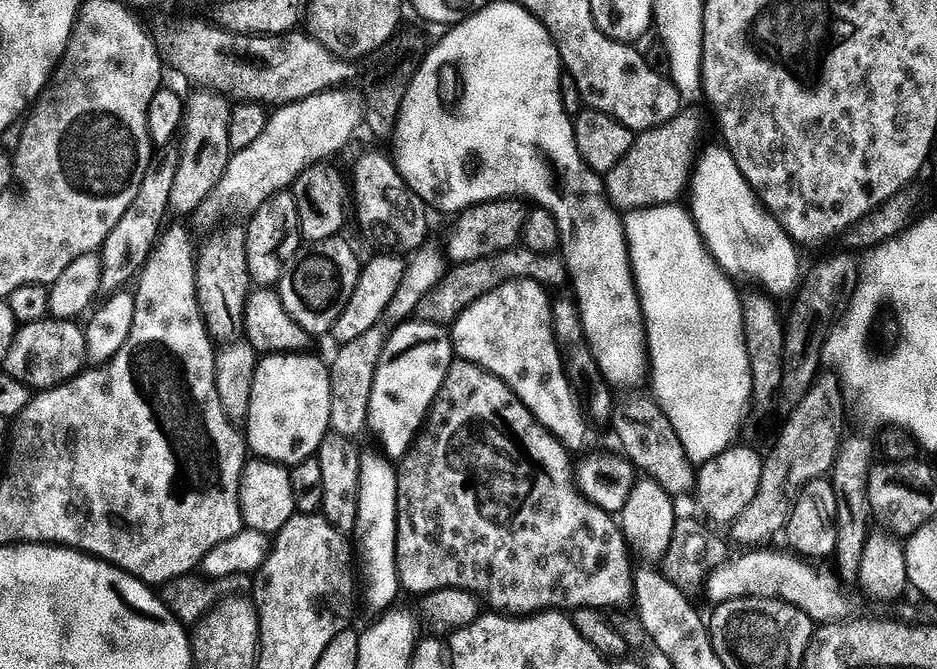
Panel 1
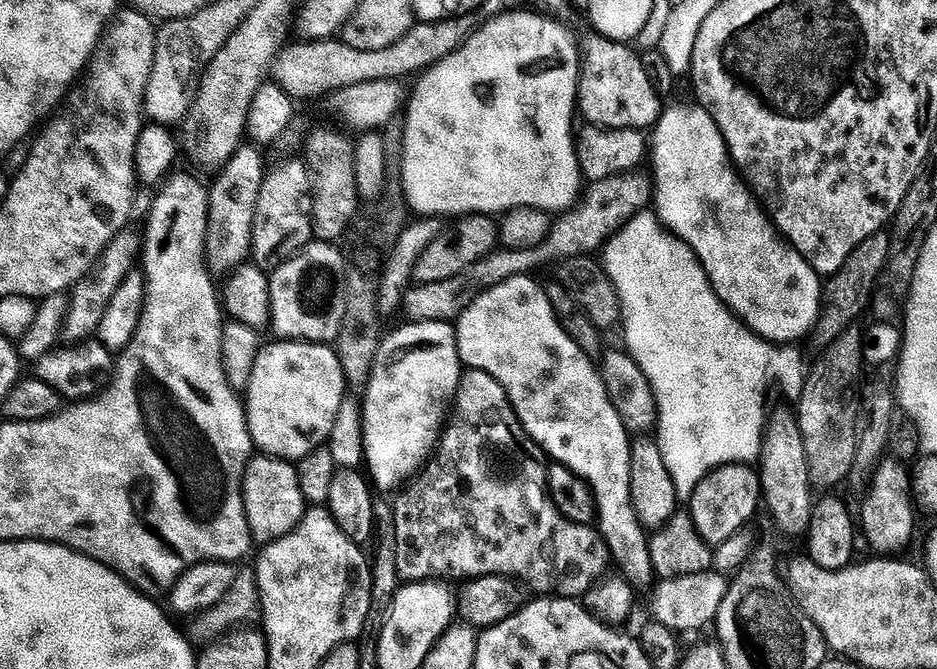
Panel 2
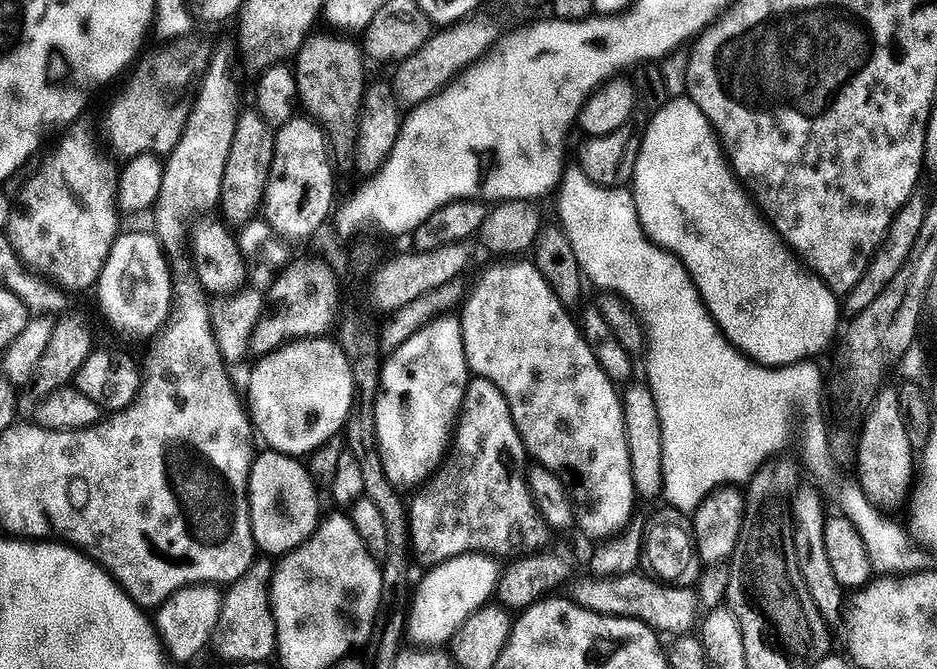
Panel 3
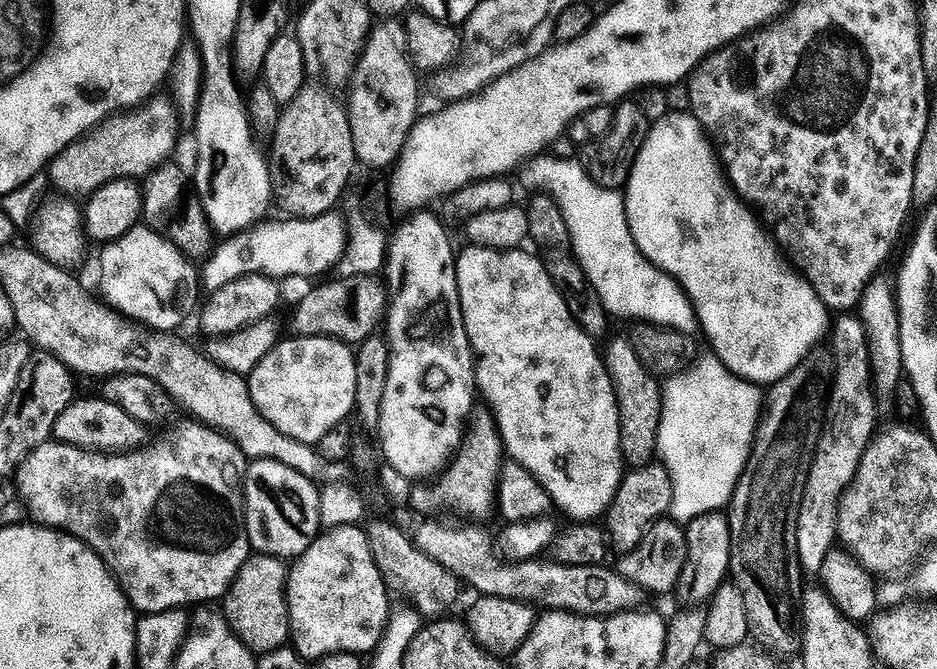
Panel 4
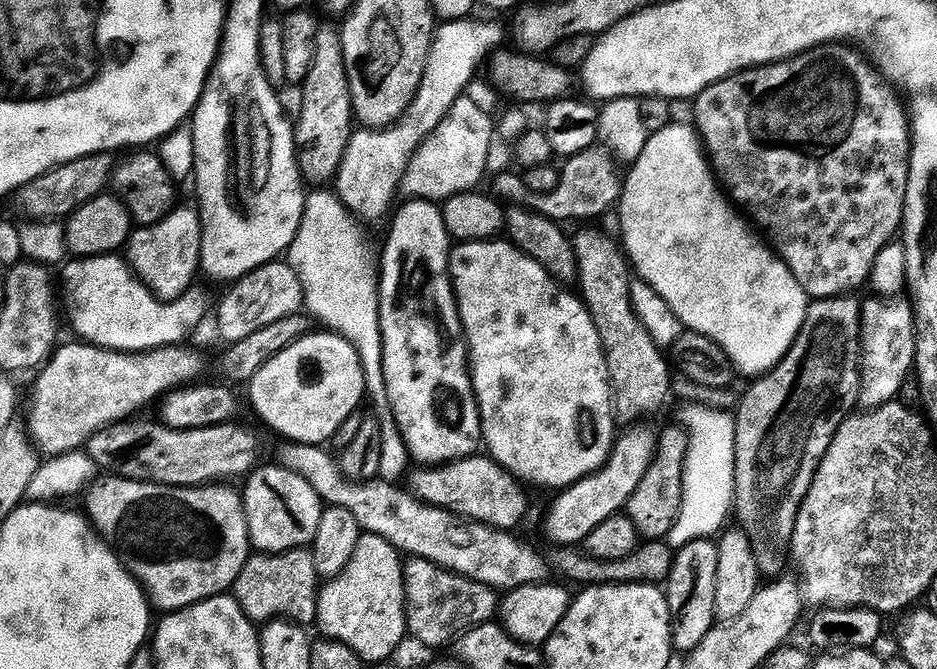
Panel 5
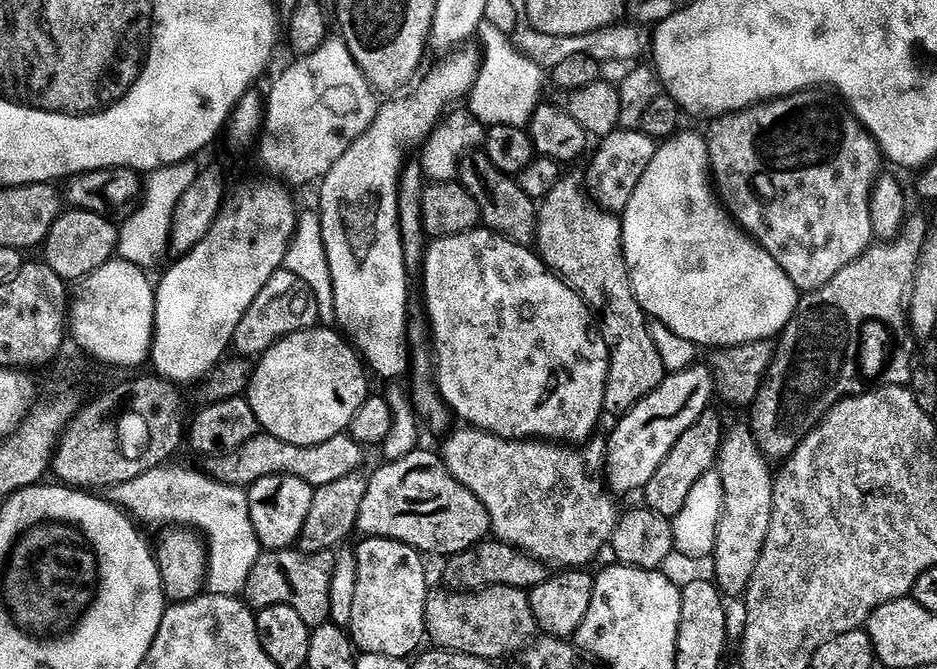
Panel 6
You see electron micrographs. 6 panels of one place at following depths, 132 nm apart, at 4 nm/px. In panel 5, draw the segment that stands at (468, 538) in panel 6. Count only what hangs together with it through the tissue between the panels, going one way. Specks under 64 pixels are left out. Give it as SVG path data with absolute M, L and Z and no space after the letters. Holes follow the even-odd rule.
M487 454L468 456L453 464L420 466L409 471L406 477L408 495L421 504L441 508L465 521L484 524L493 530L516 530L523 522L528 512L528 496L523 490L521 481Z

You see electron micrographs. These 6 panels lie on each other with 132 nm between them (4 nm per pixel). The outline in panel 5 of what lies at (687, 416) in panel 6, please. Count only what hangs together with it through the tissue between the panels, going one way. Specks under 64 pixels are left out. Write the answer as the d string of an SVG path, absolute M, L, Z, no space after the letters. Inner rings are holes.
M646 424L633 425L617 437L606 464L599 471L563 489L544 520L544 534L549 545L577 547L595 527L619 515L653 464L658 450L658 437L657 431L646 427Z

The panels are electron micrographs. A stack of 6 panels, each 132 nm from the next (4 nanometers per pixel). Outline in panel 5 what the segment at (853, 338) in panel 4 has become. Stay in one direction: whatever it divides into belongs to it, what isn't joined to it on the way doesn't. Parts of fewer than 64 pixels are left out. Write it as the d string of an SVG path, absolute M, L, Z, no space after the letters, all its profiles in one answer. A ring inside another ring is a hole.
M870 296L870 299L865 299L861 303L861 325L860 354L862 354L862 374L860 376L859 373L858 376L857 401L861 409L868 411L870 409L877 408L878 406L893 403L903 393L903 388L913 373L916 360L915 308L912 307L911 301L906 306L904 306L904 304L896 304L896 308L892 308L892 306L888 306L888 298Z

